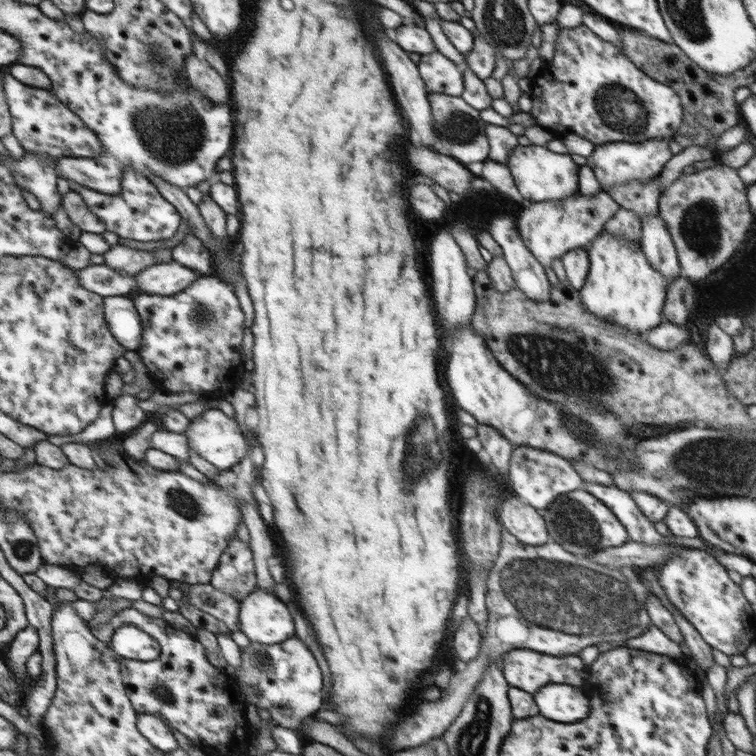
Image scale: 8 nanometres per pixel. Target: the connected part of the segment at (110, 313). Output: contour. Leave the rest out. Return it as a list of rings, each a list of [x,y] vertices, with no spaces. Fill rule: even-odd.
[[[111,296],[105,299],[106,317],[112,332],[127,348],[138,352],[145,336],[145,324],[134,296]]]

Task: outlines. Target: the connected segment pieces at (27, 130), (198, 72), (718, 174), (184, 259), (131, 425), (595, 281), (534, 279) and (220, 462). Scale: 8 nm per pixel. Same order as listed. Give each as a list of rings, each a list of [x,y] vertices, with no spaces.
[[[12,74],[4,75],[7,100],[15,120],[15,135],[27,152],[35,152],[43,158],[98,158],[106,147],[102,139],[76,112],[64,104],[54,93],[20,82]]]
[[[195,54],[188,55],[184,70],[191,85],[206,99],[215,104],[226,104],[230,100],[229,82],[224,81],[208,62],[201,62]]]
[[[723,163],[716,164],[714,168],[705,171],[683,176],[662,192],[659,198],[659,215],[668,225],[670,236],[676,245],[682,275],[695,283],[708,278],[714,270],[720,268],[744,240],[746,230],[752,224],[750,209],[748,186],[741,180],[738,168],[729,168]]]
[[[186,235],[174,247],[174,260],[202,276],[213,274],[214,264],[209,250],[194,235]]]
[[[134,394],[120,395],[112,401],[115,406],[115,423],[120,435],[126,436],[148,421],[148,411],[138,404],[138,400]]]
[[[603,230],[586,249],[589,252],[589,276],[579,292],[590,313],[602,321],[613,322],[642,335],[664,321],[670,282],[649,263],[640,242],[631,242]]]
[[[509,215],[493,217],[488,232],[501,246],[503,256],[516,278],[516,287],[532,300],[544,302],[550,299],[550,284],[544,274],[541,261],[530,254],[528,245],[521,239],[516,224]]]
[[[219,408],[206,409],[200,416],[190,419],[189,425],[185,430],[188,437],[189,448],[193,448],[204,460],[216,466],[219,470],[226,470],[233,467],[234,464],[240,463],[246,458],[248,444],[242,436],[241,428],[236,426],[232,418],[228,418]]]

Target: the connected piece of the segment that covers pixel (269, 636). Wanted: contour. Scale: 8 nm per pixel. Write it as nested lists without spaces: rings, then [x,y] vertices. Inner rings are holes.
[[[257,588],[239,603],[239,630],[252,642],[279,644],[295,637],[290,608],[274,593]]]

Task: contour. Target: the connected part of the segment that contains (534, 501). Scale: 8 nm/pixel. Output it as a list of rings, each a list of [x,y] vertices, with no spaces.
[[[529,446],[515,447],[511,454],[510,464],[508,480],[516,496],[524,497],[534,509],[540,512],[545,511],[556,497],[583,486],[580,475],[572,467],[572,463],[547,450]]]

